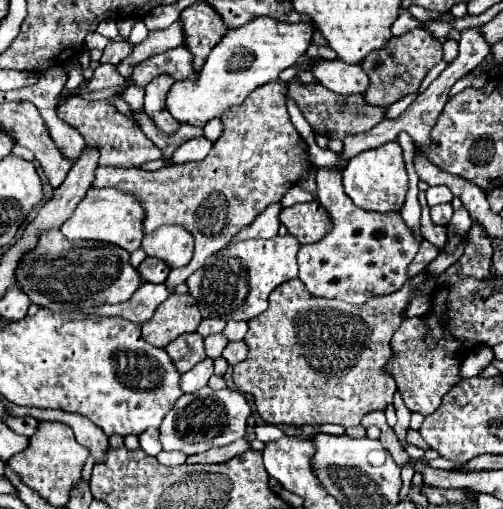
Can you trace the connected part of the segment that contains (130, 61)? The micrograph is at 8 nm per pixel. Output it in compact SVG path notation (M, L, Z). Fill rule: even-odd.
M173 22L169 28L165 30L151 30L147 40L143 40L143 44L137 44L133 48L133 52L117 66L117 70L125 76L125 80L129 80L129 74L133 70L135 64L155 56L155 54L161 54L169 48L175 48L175 46L181 46L185 42L185 36L183 36L183 26L181 22Z

